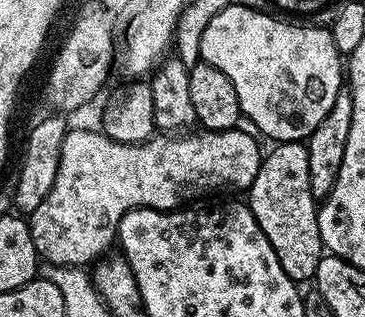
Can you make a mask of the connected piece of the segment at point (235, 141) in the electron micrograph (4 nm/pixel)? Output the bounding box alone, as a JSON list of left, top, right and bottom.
[29,129,261,267]

